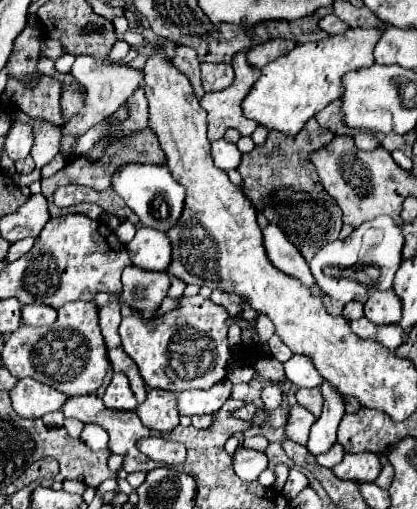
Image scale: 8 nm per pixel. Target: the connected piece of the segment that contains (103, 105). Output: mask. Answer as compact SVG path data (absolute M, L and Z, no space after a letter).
M79 56L71 68L71 74L85 86L87 90L87 100L81 112L77 112L65 126L63 126L63 138L61 138L61 152L71 158L73 152L73 140L77 134L83 134L85 130L89 130L91 126L95 126L97 122L101 122L105 116L113 114L137 88L141 88L143 84L143 70L131 68L131 66L113 66L107 62L95 62L91 56Z

